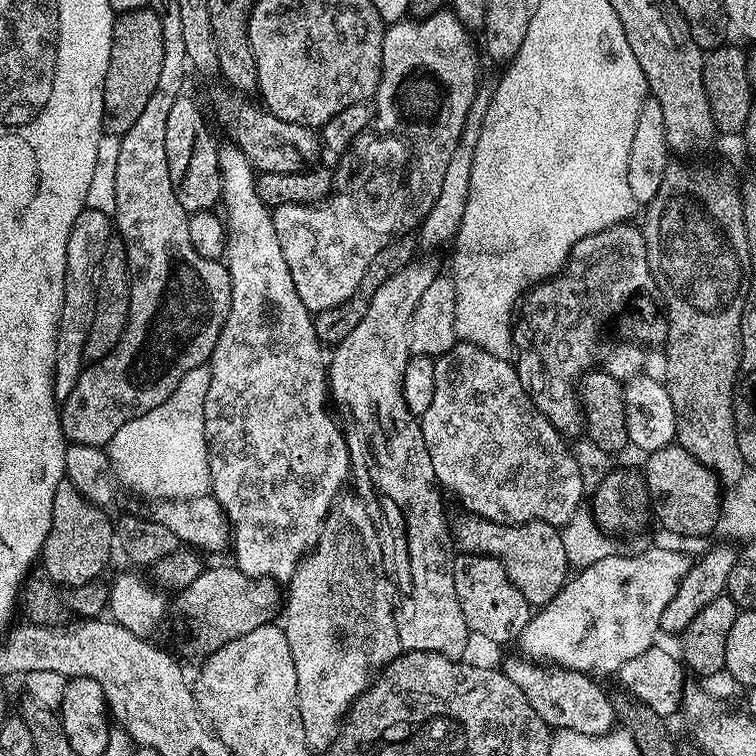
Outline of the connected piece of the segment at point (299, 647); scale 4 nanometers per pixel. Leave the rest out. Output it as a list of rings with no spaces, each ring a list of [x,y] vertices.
[[[337,496],[320,527],[315,546],[292,575],[282,604],[282,627],[297,674],[298,712],[306,742],[313,753],[327,753],[353,702],[402,651],[396,629],[394,584],[385,573],[384,576],[380,573],[380,536],[367,506],[356,496]]]

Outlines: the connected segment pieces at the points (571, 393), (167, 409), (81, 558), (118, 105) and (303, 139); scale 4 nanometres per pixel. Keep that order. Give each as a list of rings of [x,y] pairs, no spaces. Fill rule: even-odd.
[[[625,222],[623,224],[615,224],[609,228],[602,229],[601,232],[590,234],[586,238],[582,238],[575,244],[572,251],[568,253],[568,263],[562,268],[554,268],[544,276],[539,276],[534,280],[530,280],[524,287],[520,288],[516,296],[512,300],[512,309],[515,310],[515,316],[512,321],[512,352],[514,359],[514,367],[518,378],[522,382],[522,386],[526,390],[526,394],[532,400],[532,405],[541,412],[554,426],[554,430],[558,430],[560,435],[565,438],[571,438],[585,431],[586,421],[584,413],[580,406],[580,398],[577,392],[578,381],[585,372],[589,371],[595,364],[596,352],[600,346],[600,340],[604,334],[618,334],[619,339],[633,342],[642,346],[646,344],[663,345],[668,336],[667,317],[663,313],[663,309],[656,291],[656,283],[650,274],[650,266],[648,265],[648,255],[646,254],[646,240],[644,233],[639,227],[635,228],[635,223]]]
[[[208,364],[198,366],[178,382],[174,394],[166,398],[154,410],[143,412],[136,416],[106,446],[110,461],[111,471],[115,479],[120,480],[132,492],[140,496],[149,496],[149,501],[162,500],[189,500],[195,496],[207,496],[210,492],[212,479],[210,478],[210,466],[208,465],[208,443],[204,433],[204,403],[206,402],[206,390],[210,390],[212,381],[212,369]]]
[[[68,479],[54,490],[50,534],[42,553],[43,571],[49,580],[65,589],[82,586],[104,576],[104,567],[114,552],[114,524],[103,507],[85,498]]]
[[[139,8],[133,12],[121,12],[115,17],[116,25],[112,31],[110,66],[104,79],[104,113],[102,132],[106,135],[125,136],[138,122],[146,102],[158,86],[158,74],[162,74],[162,22],[158,13],[151,8]]]
[[[219,86],[208,92],[208,104],[212,107],[211,119],[221,124],[228,131],[231,143],[252,163],[257,173],[273,172],[288,174],[302,172],[305,168],[315,165],[322,156],[320,137],[315,131],[298,122],[286,122],[278,118],[267,108],[261,106],[255,99],[241,94],[234,88]]]

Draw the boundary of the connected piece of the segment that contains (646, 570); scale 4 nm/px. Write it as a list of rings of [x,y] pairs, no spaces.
[[[648,548],[637,556],[611,554],[592,565],[583,566],[577,576],[575,573],[571,577],[570,586],[559,592],[549,604],[543,605],[528,621],[520,635],[518,647],[528,655],[525,657],[536,662],[547,662],[557,668],[587,674],[616,674],[624,663],[657,643],[662,610],[672,607],[672,599],[681,591],[683,584],[680,583],[687,578],[691,568],[687,554],[675,552],[672,548]]]

